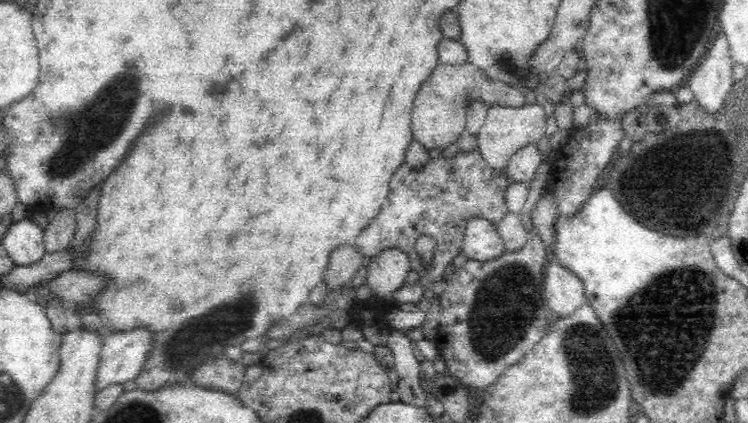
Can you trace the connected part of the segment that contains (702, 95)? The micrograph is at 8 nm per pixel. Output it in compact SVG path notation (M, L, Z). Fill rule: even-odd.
M718 34L712 48L706 53L691 74L687 87L693 94L693 101L706 116L714 116L725 103L732 86L732 71L729 60L725 57L726 41Z

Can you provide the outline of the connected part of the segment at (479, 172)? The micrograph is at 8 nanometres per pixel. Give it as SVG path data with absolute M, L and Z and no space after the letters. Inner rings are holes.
M476 148L452 158L430 158L419 167L402 163L388 180L386 202L368 228L360 232L353 244L358 256L372 260L386 250L397 250L407 260L410 274L416 274L415 285L429 293L438 280L443 280L444 270L461 252L461 242L466 224L474 218L489 220L495 227L510 214L506 194L512 181L506 173L490 168ZM420 235L432 235L437 242L437 266L430 278L419 272L413 244Z

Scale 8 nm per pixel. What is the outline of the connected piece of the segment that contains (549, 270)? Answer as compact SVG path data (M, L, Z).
M555 260L543 266L542 296L546 309L561 316L566 316L584 302L582 283Z

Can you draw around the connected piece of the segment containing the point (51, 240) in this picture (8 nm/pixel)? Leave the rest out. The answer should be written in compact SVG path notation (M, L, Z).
M60 211L60 214L56 214L54 220L42 232L45 252L60 253L73 238L75 228L74 212Z

